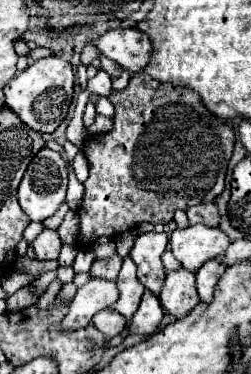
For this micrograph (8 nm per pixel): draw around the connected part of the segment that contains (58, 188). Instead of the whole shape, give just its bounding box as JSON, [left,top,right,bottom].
[18,148,68,222]

